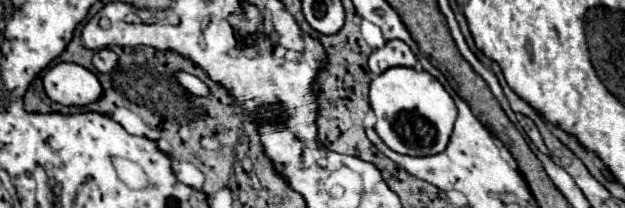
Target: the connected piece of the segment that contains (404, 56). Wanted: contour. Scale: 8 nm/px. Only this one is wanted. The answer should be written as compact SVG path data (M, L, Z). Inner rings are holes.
M399 39L385 43L385 47L373 51L369 57L369 69L373 75L379 75L389 67L399 67L399 65L401 67L415 67L417 65L413 51Z

